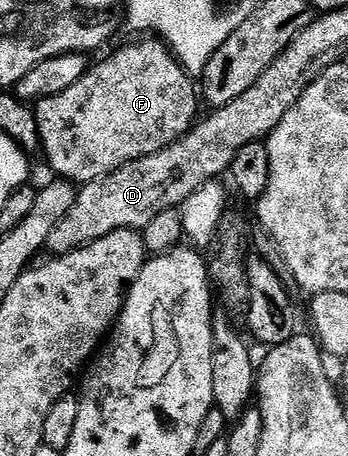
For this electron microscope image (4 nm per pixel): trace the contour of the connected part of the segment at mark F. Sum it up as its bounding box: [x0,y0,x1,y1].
[35,37,199,185]

